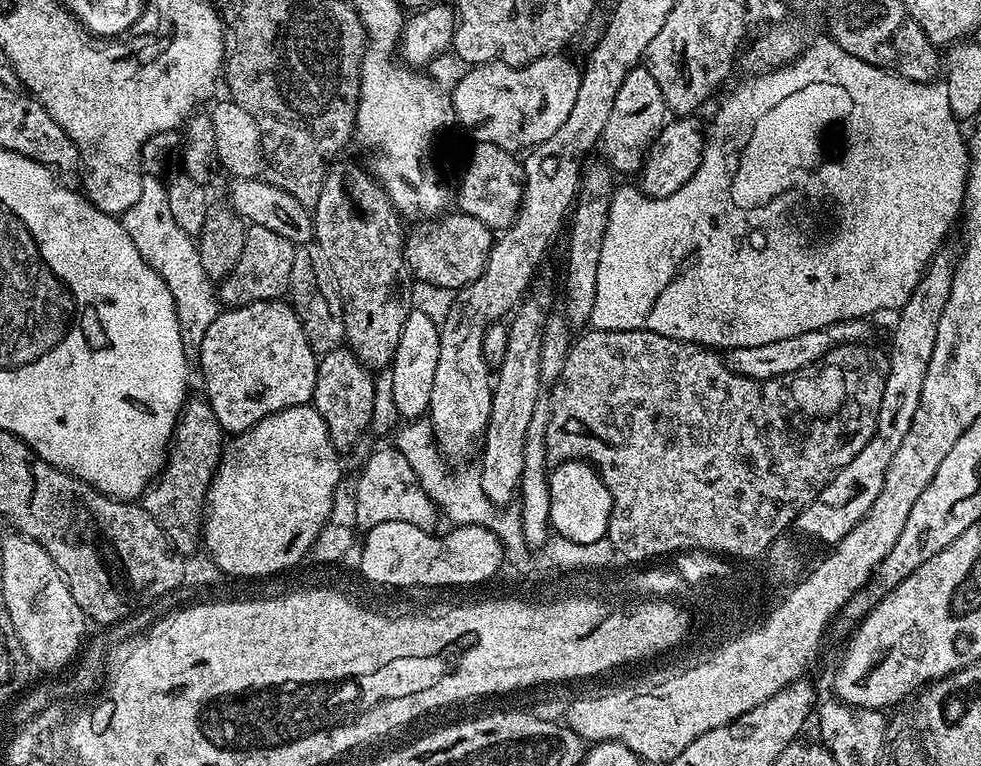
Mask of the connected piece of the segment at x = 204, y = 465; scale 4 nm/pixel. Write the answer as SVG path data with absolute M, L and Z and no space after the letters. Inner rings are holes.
M192 399L184 401L176 430L172 433L164 469L148 485L148 491L142 497L142 506L150 514L150 518L160 524L168 541L181 554L189 554L201 543L208 488L220 465L220 454L226 447L226 433L207 399Z

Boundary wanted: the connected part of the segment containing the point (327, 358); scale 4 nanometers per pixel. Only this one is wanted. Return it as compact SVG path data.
M347 346L335 348L319 357L310 403L318 410L318 414L322 414L330 442L341 454L347 453L347 448L354 447L372 424L372 415L376 412L376 384L372 376L369 368Z

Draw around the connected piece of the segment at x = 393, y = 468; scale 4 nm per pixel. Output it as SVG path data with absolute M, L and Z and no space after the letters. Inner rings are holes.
M395 446L380 448L364 464L364 470L356 480L358 514L354 518L357 529L367 530L382 526L382 522L410 522L422 530L435 533L436 503L427 496L420 481L414 474L413 467Z

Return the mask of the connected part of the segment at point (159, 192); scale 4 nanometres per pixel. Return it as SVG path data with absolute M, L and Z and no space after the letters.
M145 175L142 194L130 210L124 212L122 223L126 234L134 238L138 254L146 258L148 265L166 282L174 298L176 313L180 319L180 333L188 346L199 345L210 322L218 314L218 292L206 270L202 270L202 258L197 241L170 214L170 202L166 202L166 187L157 177Z

